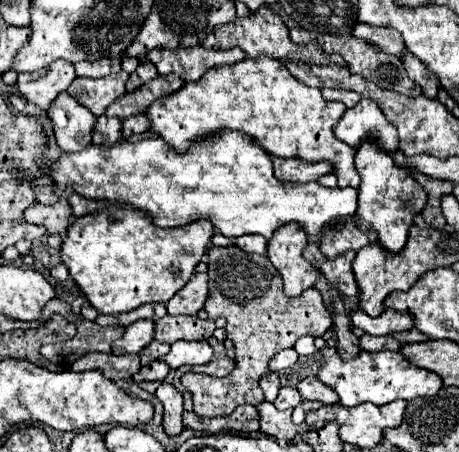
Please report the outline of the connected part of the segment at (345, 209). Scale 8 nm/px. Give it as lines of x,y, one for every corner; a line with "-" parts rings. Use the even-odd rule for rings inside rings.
228,128
196,140
184,154
168,148
162,138
134,144
120,140
112,146
90,144
82,152
62,152
46,174
58,190
70,186
84,198
132,204
148,212
160,228
178,228
204,218
228,238
262,234
270,240
274,230
288,222
298,222
308,234
320,236
324,226
356,212
354,188
280,182
274,176
268,152
248,134

